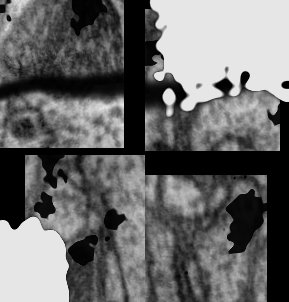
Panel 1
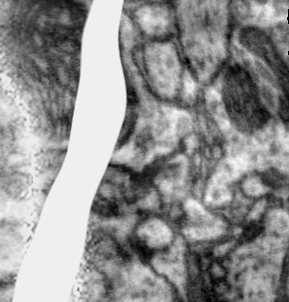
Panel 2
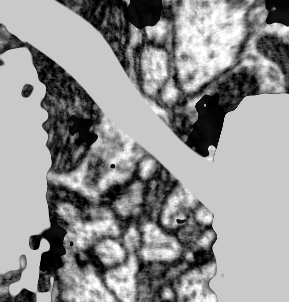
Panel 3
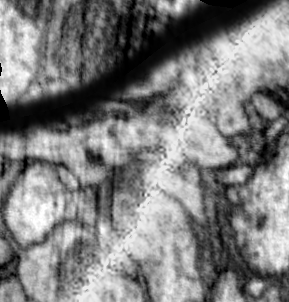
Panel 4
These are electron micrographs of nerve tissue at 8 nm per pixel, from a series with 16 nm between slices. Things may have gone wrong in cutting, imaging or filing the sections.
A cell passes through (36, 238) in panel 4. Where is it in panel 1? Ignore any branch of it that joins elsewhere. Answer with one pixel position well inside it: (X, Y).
(61, 212)

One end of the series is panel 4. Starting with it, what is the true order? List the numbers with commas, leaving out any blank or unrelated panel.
4, 2, 3, 1

